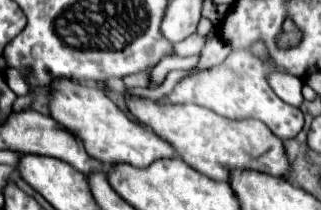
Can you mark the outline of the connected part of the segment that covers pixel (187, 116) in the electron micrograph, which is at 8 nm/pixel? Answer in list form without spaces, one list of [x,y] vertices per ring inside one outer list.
[[[127,98],[127,106],[139,122],[167,140],[181,160],[213,180],[229,182],[233,170],[255,170],[277,178],[289,178],[291,174],[291,164],[287,160],[283,142],[279,142],[279,138],[275,138],[267,126],[263,126],[263,122],[229,120],[197,104],[161,106],[157,102],[145,104],[137,98]]]

